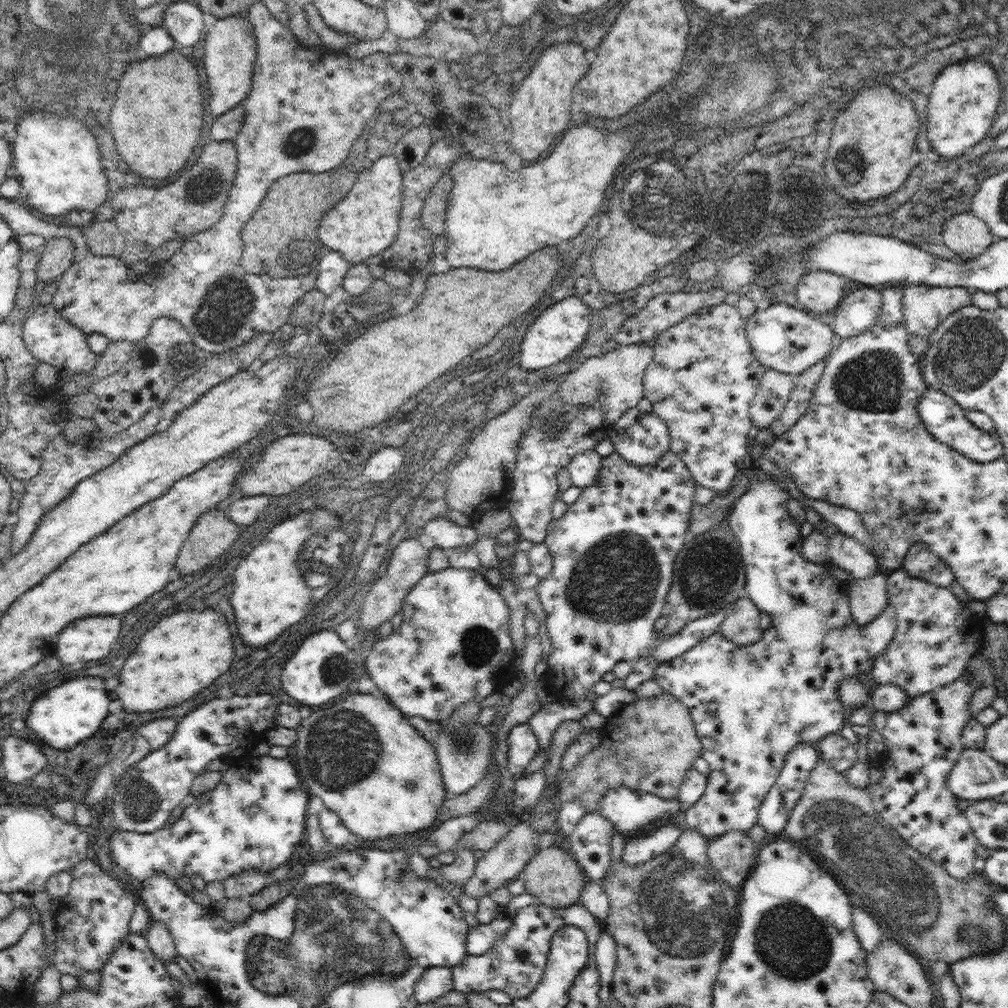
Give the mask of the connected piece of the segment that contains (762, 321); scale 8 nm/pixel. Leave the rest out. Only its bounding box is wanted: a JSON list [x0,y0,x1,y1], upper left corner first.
[746,304,837,376]

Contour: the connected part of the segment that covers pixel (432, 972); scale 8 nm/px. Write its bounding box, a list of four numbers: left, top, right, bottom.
[414,967,455,1004]

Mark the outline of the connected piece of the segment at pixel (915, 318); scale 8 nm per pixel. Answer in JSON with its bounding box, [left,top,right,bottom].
[901,286,972,338]

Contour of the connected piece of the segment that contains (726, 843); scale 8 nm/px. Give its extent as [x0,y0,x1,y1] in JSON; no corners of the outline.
[707,831,758,900]

